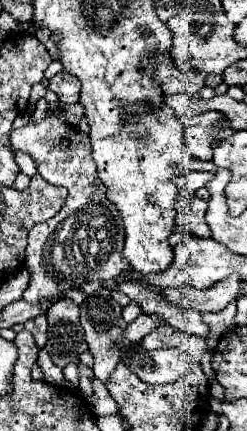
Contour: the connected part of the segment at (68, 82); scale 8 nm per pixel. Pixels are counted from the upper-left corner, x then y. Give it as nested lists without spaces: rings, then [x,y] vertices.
[[[65,70],[49,80],[49,90],[55,92],[59,100],[65,104],[79,102],[79,80],[75,80],[75,76],[71,76]]]

